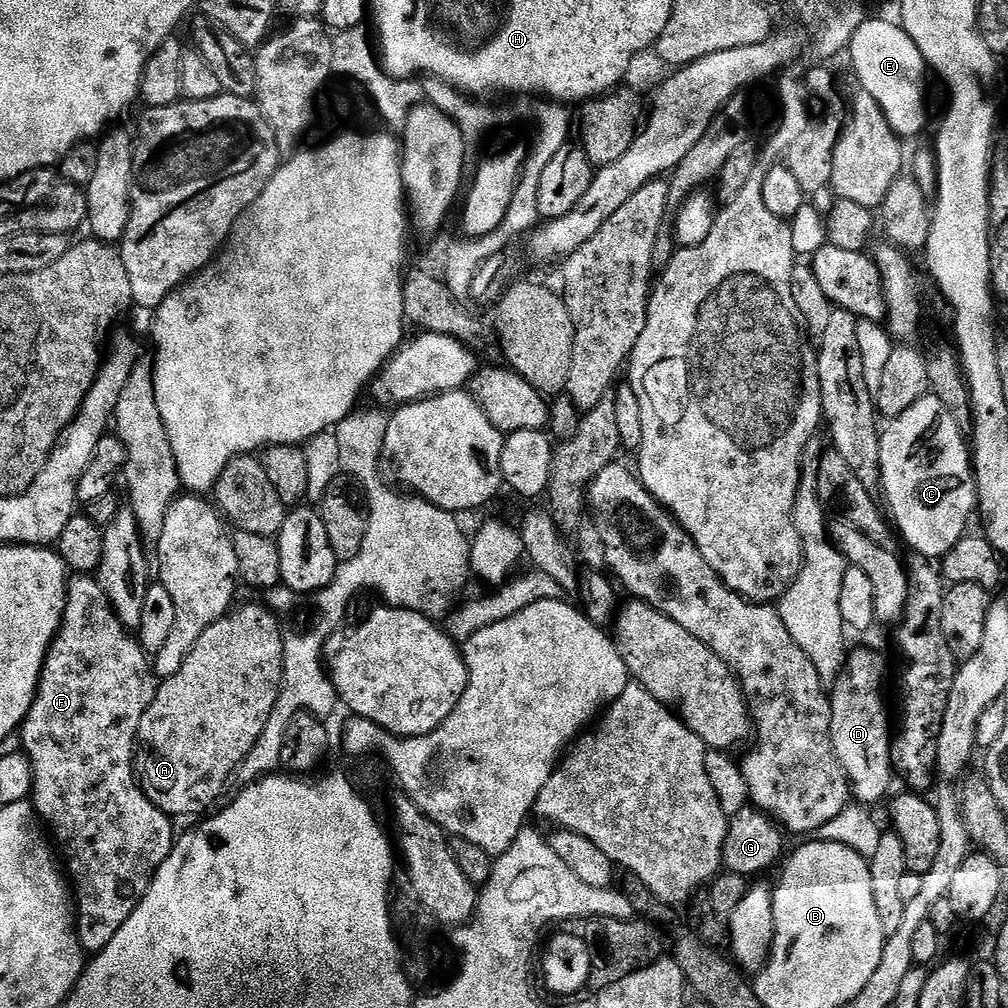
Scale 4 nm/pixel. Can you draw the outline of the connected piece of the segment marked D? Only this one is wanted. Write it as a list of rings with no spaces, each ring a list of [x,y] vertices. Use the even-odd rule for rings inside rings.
[[[856,648],[847,653],[840,677],[830,688],[832,753],[848,777],[851,795],[864,806],[873,806],[893,791],[894,736],[891,731],[888,733],[888,716],[884,713],[884,696],[880,693],[883,684],[884,664],[880,661],[879,654],[868,648]]]

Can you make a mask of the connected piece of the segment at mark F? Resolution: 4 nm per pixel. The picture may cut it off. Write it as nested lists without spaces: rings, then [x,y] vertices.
[[[92,574],[73,575],[68,581],[68,593],[64,595],[64,613],[60,628],[52,639],[52,645],[44,659],[44,669],[40,671],[40,685],[36,687],[36,697],[32,699],[32,705],[19,729],[18,737],[20,736],[21,742],[24,743],[22,745],[24,755],[32,763],[32,794],[30,797],[32,806],[36,809],[37,817],[46,825],[47,831],[49,833],[52,831],[56,835],[57,845],[55,844],[55,847],[58,852],[58,847],[60,847],[59,855],[62,857],[62,864],[66,869],[71,891],[74,893],[74,915],[78,921],[76,936],[80,940],[80,947],[88,954],[100,952],[110,942],[110,938],[114,938],[114,934],[122,930],[126,918],[130,918],[130,914],[134,914],[134,910],[142,902],[146,890],[156,876],[156,870],[162,866],[162,862],[166,862],[174,843],[173,817],[158,810],[158,806],[154,806],[146,798],[144,791],[140,789],[134,767],[136,735],[150,702],[156,697],[157,687],[158,680],[154,675],[149,653],[140,647],[139,639],[116,617],[116,612],[113,611],[112,604],[106,598],[99,579]]]

